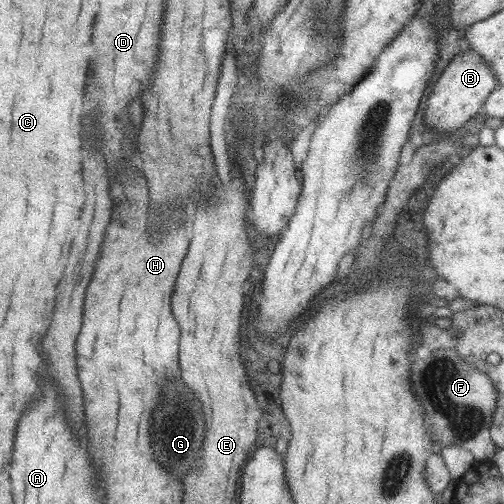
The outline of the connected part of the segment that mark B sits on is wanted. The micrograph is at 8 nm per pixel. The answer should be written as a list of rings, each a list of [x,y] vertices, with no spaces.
[[[462,49],[449,60],[431,87],[432,90],[425,101],[424,123],[433,131],[445,134],[457,132],[457,128],[462,128],[471,118],[479,117],[485,98],[497,86],[497,77],[493,75],[487,62],[483,61],[483,57],[479,57],[479,54],[471,49]]]

